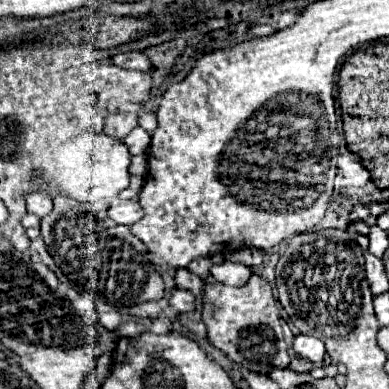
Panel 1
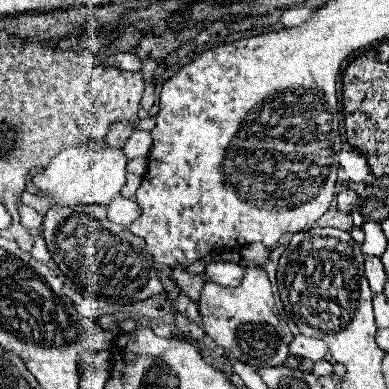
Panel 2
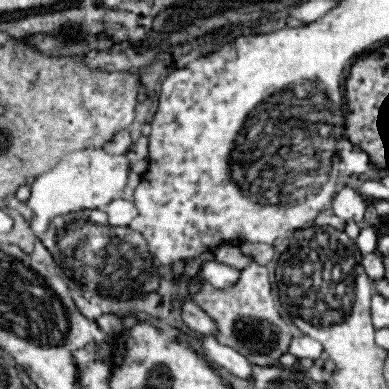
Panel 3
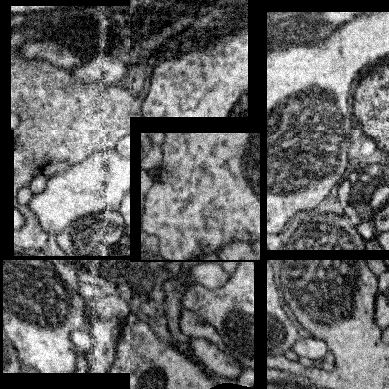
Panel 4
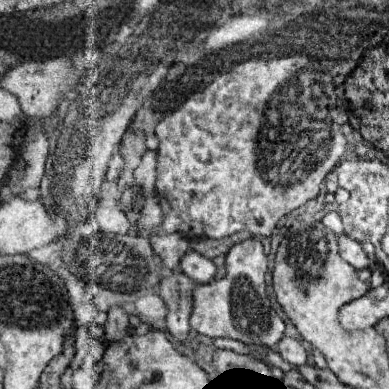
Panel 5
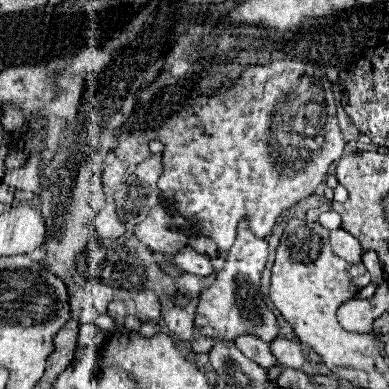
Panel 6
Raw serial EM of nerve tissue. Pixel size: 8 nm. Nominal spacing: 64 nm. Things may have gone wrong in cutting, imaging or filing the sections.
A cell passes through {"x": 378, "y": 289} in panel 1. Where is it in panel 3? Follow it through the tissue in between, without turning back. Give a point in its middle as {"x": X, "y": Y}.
{"x": 372, "y": 263}

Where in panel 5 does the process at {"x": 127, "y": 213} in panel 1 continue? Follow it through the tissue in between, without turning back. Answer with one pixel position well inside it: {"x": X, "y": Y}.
{"x": 110, "y": 217}

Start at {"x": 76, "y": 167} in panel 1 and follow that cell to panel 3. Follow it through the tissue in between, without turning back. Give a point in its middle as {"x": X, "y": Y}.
{"x": 89, "y": 180}

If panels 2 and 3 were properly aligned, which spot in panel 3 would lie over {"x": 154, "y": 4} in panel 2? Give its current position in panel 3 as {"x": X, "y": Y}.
{"x": 154, "y": 4}

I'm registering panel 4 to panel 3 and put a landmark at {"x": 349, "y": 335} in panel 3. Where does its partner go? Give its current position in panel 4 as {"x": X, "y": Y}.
{"x": 356, "y": 335}

